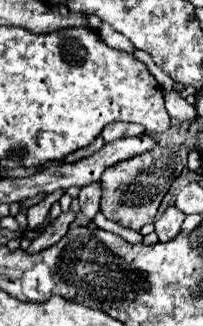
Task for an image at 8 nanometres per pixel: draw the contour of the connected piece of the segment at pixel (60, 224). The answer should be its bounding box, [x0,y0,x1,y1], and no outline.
[28,210,76,252]

